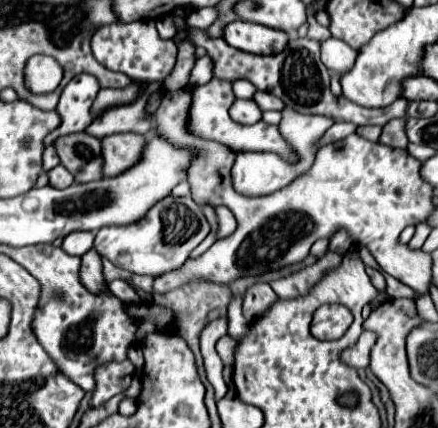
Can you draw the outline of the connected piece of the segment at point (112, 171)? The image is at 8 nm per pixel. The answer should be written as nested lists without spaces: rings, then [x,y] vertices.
[[[115,133],[101,139],[103,175],[113,177],[125,171],[143,153],[145,137],[139,133]]]

